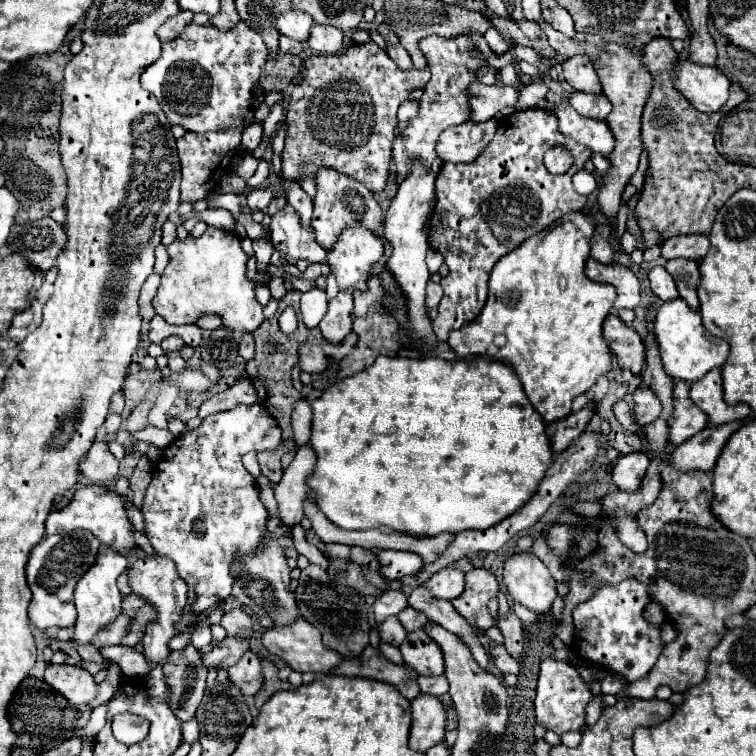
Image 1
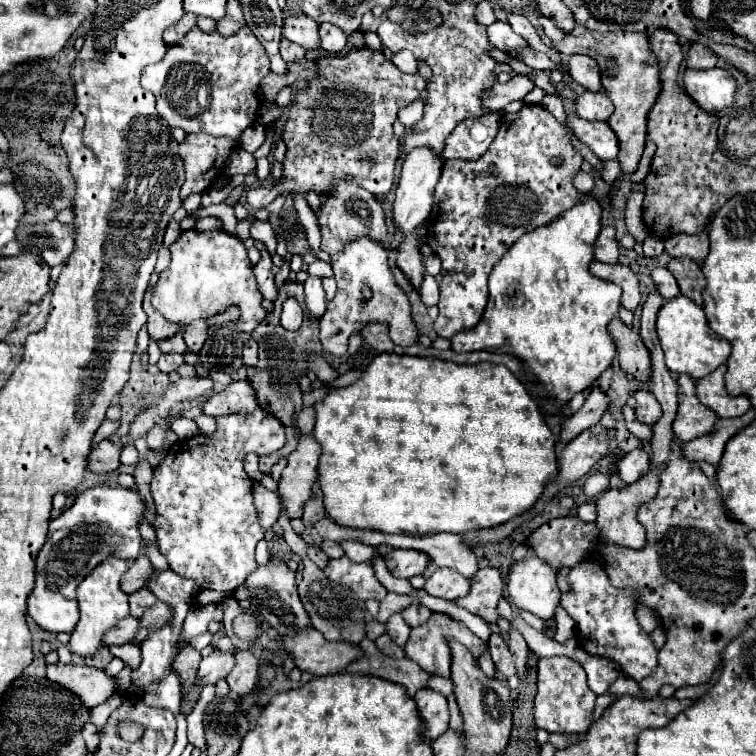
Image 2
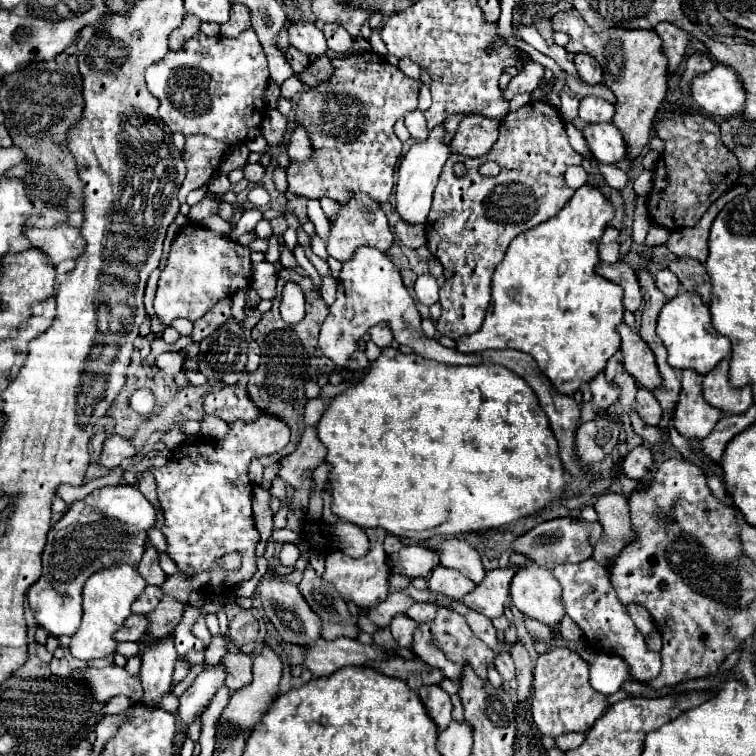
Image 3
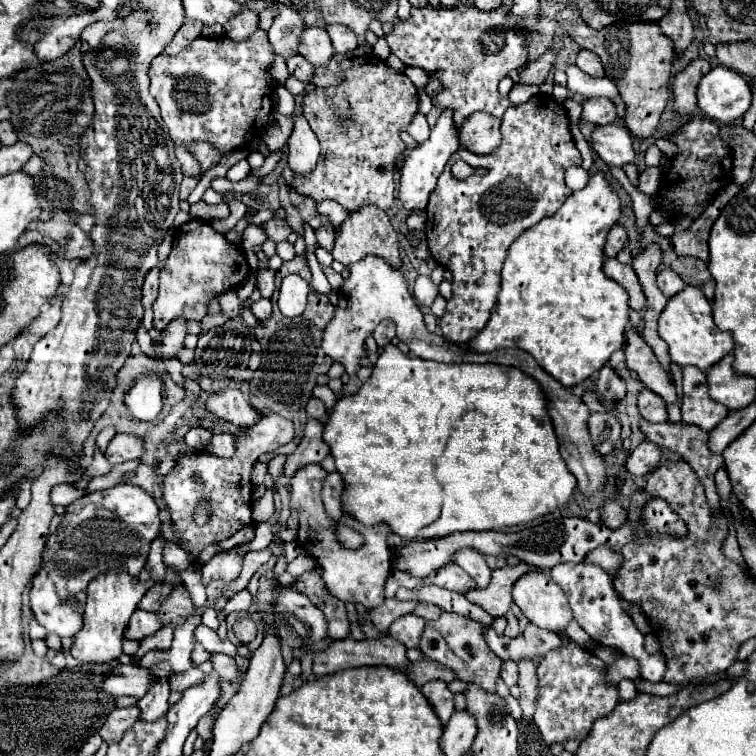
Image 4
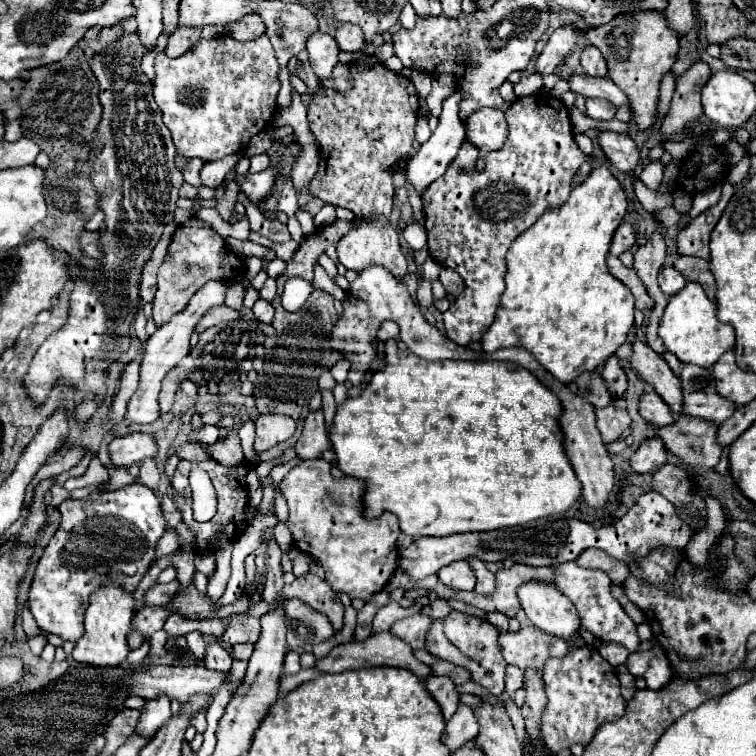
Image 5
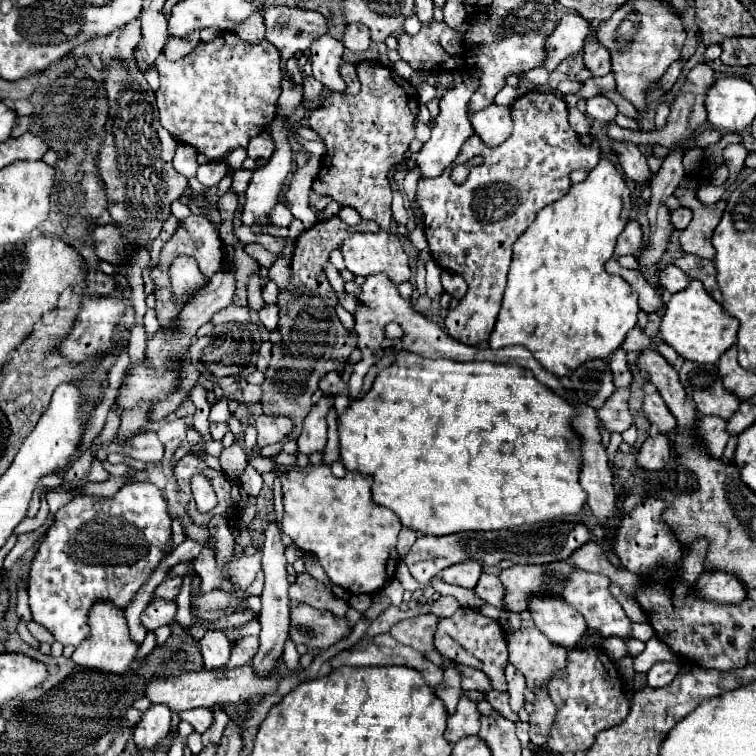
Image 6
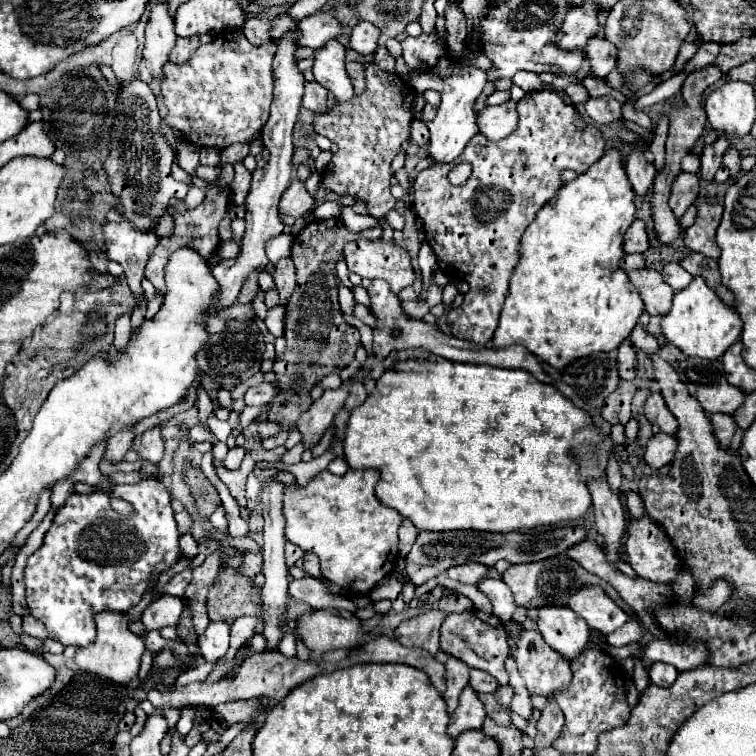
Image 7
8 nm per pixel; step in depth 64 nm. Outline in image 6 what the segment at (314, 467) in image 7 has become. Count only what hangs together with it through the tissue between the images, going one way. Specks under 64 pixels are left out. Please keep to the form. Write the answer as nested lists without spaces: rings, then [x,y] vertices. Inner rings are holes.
[[[332,408],[327,415],[327,444],[323,450],[324,464],[331,465],[339,459],[339,440],[338,440],[338,425],[337,414],[334,408]],[[261,456],[253,457],[249,461],[249,464],[260,474],[269,471],[276,471],[284,467],[282,465],[274,464],[272,458],[264,458]]]

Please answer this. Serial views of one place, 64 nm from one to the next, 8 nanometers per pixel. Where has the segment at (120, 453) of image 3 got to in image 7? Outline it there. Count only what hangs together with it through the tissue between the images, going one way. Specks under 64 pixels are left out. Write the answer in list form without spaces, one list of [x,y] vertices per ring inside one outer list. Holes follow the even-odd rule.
[[[152,428],[152,430],[146,430],[144,434],[136,436],[132,442],[132,450],[140,456],[140,460],[158,464],[164,456],[164,442],[160,438],[160,428]]]

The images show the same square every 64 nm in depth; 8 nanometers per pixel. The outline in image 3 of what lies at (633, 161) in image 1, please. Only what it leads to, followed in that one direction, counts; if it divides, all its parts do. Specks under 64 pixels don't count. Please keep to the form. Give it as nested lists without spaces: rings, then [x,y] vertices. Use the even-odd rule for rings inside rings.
[[[616,28],[614,36],[598,36],[588,32],[580,40],[570,40],[566,44],[566,52],[584,52],[600,62],[604,72],[604,84],[616,96],[616,114],[612,118],[612,124],[620,128],[622,136],[628,140],[628,158],[636,160],[652,138],[652,122],[668,90],[666,58],[658,34],[654,30],[622,28]]]

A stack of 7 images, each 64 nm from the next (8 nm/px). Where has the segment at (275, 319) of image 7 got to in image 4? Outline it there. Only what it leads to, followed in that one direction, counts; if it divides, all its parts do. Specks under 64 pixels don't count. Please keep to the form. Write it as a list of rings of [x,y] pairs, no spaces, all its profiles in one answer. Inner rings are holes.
[[[260,298],[258,302],[254,302],[254,304],[252,304],[252,312],[254,312],[254,316],[256,316],[258,320],[266,320],[266,316],[270,316],[270,314],[272,314],[270,300]]]

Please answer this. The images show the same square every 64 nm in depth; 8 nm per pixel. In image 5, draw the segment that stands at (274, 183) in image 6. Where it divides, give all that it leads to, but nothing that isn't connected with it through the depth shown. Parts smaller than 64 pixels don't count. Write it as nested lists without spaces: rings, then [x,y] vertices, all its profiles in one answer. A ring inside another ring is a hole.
[[[278,164],[276,168],[268,168],[264,172],[258,172],[258,174],[248,174],[246,180],[242,184],[238,184],[240,192],[244,192],[248,196],[248,200],[254,204],[262,202],[270,194],[280,168],[282,168],[282,164]]]

